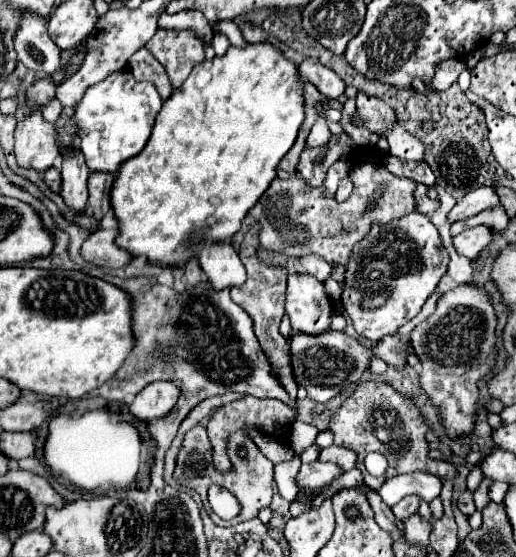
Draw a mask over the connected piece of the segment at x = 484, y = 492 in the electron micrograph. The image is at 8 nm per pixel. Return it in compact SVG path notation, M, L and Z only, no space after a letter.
M484 479L484 481L480 483L480 487L474 491L474 503L476 503L476 507L478 507L478 509L482 509L482 507L486 507L486 505L490 503L488 489L490 489L490 485L492 485L492 483L494 483L494 481Z

